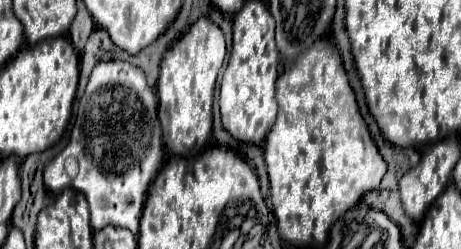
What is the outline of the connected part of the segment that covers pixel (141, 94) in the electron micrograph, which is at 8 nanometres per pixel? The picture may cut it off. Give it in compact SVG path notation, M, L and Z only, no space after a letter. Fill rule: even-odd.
M102 61L94 67L86 91L80 99L76 121L70 133L70 143L58 157L54 157L44 167L44 185L52 193L60 193L66 187L84 193L90 205L92 213L90 225L94 231L102 229L104 225L120 225L130 229L132 233L138 233L138 221L144 209L146 191L152 179L156 177L160 163L162 163L162 129L158 121L158 99L154 91L148 87L144 73L140 73L140 69L128 65L126 61L108 61L108 63ZM68 157L76 157L78 161L78 173L74 177L68 177L64 171L64 161Z

